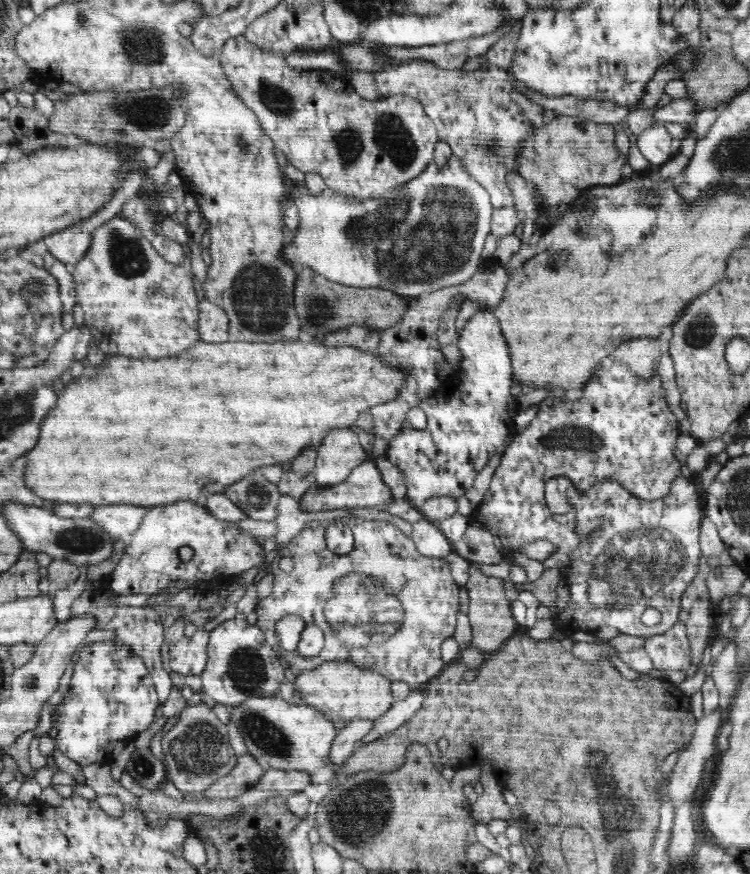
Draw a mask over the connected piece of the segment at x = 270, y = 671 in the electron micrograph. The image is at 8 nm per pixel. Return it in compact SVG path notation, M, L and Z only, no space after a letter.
M238 613L209 634L208 663L200 677L210 698L216 703L232 706L248 697L267 697L278 693L282 682L286 681L284 666L275 658L274 650L252 618Z

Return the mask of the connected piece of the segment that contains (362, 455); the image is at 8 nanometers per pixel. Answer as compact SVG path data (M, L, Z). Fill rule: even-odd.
M346 428L332 430L317 450L313 468L316 484L334 486L344 482L366 460L366 451L356 433Z

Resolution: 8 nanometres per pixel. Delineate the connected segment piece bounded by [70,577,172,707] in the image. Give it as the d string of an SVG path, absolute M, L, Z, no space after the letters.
M107 577L92 585L92 588L86 588L82 596L76 598L76 602L70 608L71 617L82 617L83 615L92 615L96 619L95 630L110 630L116 633L116 640L128 645L128 648L134 655L140 656L144 660L158 695L159 706L168 700L170 690L172 690L172 679L169 672L164 670L161 660L161 646L164 644L164 626L160 619L160 614L151 608L142 608L138 606L115 606L113 600L119 595L115 594L109 585Z

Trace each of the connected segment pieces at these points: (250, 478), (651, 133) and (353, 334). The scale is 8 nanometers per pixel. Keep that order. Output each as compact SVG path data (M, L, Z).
M260 470L250 472L241 481L227 486L223 492L252 518L272 522L277 517L281 494Z
M656 122L638 136L637 146L653 167L660 167L674 156L672 139L667 125Z
M346 326L346 330L336 330L334 334L326 336L324 338L324 344L326 346L352 346L356 350L362 350L362 352L375 352L380 342L379 332L366 328L365 326Z

